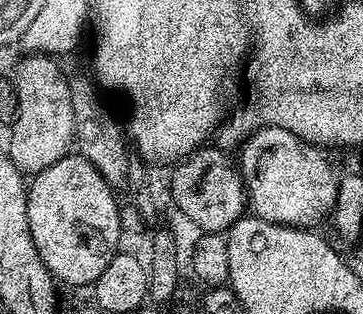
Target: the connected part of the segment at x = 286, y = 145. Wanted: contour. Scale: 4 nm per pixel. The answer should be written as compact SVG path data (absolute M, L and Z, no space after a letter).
M260 127L242 140L243 148L237 155L237 166L243 177L243 184L247 186L247 201L250 210L258 218L270 223L304 229L316 226L324 213L328 214L335 206L337 199L337 175L334 175L326 157L320 148L304 139L289 133L287 129L276 127Z

